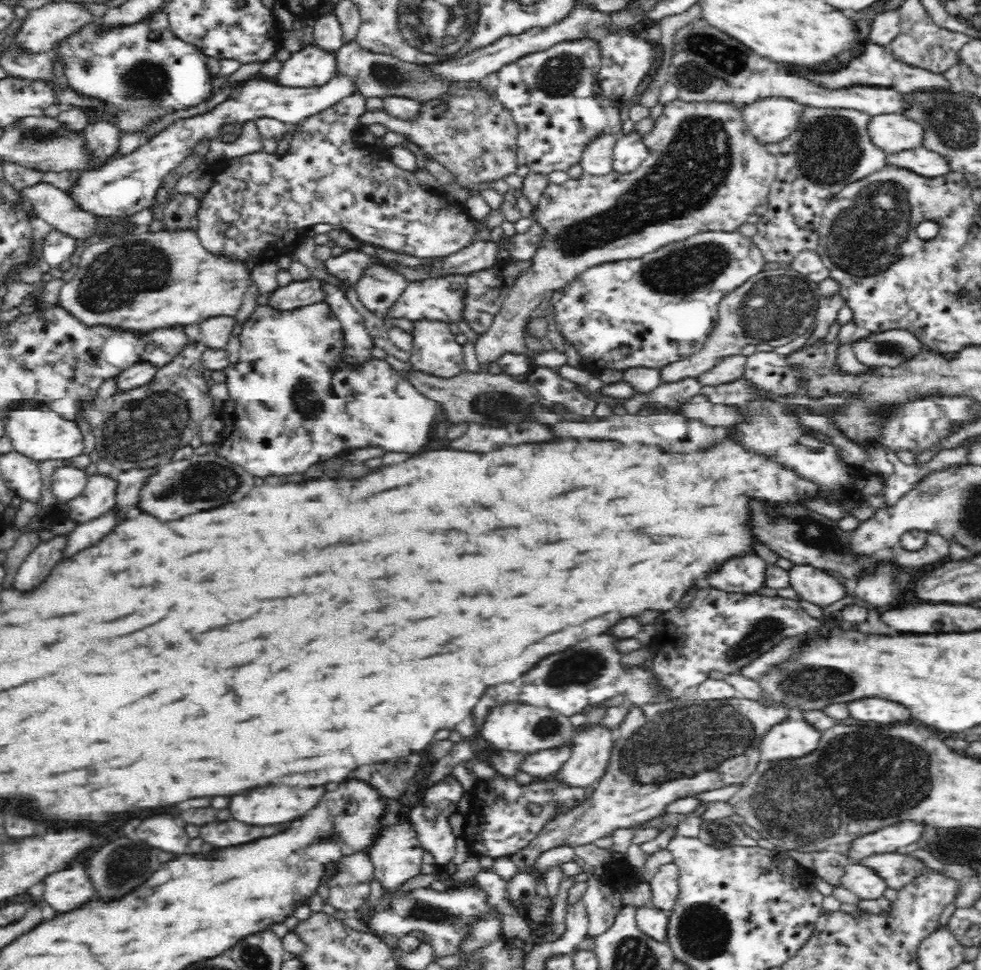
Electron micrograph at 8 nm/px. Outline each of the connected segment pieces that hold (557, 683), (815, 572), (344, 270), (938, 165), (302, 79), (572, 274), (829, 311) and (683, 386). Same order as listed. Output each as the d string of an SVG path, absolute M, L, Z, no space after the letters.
M610 634L588 636L562 652L548 654L540 662L536 662L534 668L524 672L518 680L488 686L484 690L484 694L474 706L477 730L492 704L500 704L508 700L518 700L518 702L537 707L548 707L556 713L570 717L582 712L588 706L598 704L613 696L624 696L628 702L640 707L658 701L662 694L666 694L666 686L662 685L652 668L646 668L643 665L624 665L622 658L622 652L616 646L616 638Z
M792 563L788 576L789 586L798 596L821 609L848 596L844 583L810 564Z
M352 249L339 256L326 258L322 264L331 278L343 280L354 288L358 284L363 270L374 261L381 262L378 258L370 257L362 251Z
M922 146L900 152L887 153L885 164L927 177L938 176L950 171L942 156L930 152L930 150Z
M312 43L290 53L290 58L283 62L282 70L274 78L275 82L288 86L321 85L337 74L334 51Z
M680 99L666 102L654 126L641 134L649 155L634 172L620 174L614 170L601 175L583 172L580 178L568 178L562 184L549 182L532 219L542 230L542 240L536 246L529 265L515 279L498 314L487 332L475 343L477 360L482 370L488 362L497 362L502 354L527 354L525 327L529 318L548 292L565 287L583 270L603 262L642 258L665 244L679 241L702 231L738 231L754 208L767 204L770 188L777 177L777 155L770 154L761 138L750 133L742 118L739 102L686 102Z
M839 294L830 296L830 298L822 297L816 309L814 330L810 332L810 336L804 337L803 345L813 346L823 342L829 332L829 328L836 323L839 310L844 306L845 301Z
M685 378L678 382L661 382L650 395L634 393L634 396L627 399L624 404L628 412L633 415L641 412L642 407L648 408L648 406L651 406L650 410L669 406L678 410L694 399L701 399L700 388L702 385L693 378Z

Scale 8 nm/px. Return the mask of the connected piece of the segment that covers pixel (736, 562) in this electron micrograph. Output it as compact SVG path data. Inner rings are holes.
M752 552L732 556L722 562L714 572L708 572L704 580L708 586L726 592L754 593L764 587L763 576L766 562Z

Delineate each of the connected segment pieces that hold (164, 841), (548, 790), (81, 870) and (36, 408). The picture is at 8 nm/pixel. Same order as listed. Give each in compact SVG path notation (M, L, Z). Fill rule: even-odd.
M154 814L150 818L144 818L138 824L136 834L142 840L146 840L150 846L162 848L166 852L184 854L186 846L188 846L188 836L186 836L184 828L180 828L172 818L168 818L164 814Z
M498 769L488 780L477 779L468 793L471 808L465 814L466 824L462 838L469 849L493 859L500 856L510 857L522 851L538 837L544 825L559 815L560 806L574 807L586 798L584 788L566 783L558 774L535 779L529 784L520 784L514 778L500 773ZM534 804L538 806L538 814L530 812L530 806Z
M74 864L72 868L60 870L46 878L44 900L56 912L74 910L94 896L96 896L96 890L84 864Z
M33 400L28 401L29 409L21 408L24 402L10 403L2 413L5 434L12 441L12 449L39 463L46 460L68 460L84 454L84 436L76 420L66 420L54 410L41 409L41 403Z

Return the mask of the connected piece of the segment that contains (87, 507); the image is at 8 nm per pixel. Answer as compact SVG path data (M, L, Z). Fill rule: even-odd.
M89 474L84 492L67 503L68 513L62 513L58 520L68 519L81 523L108 512L116 504L117 478L108 474Z

